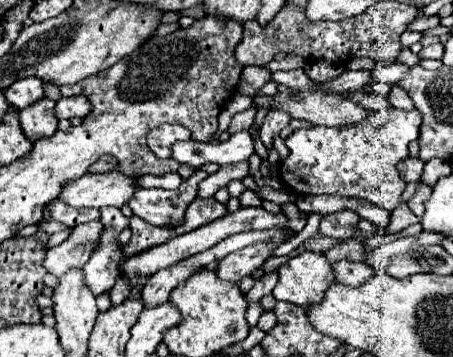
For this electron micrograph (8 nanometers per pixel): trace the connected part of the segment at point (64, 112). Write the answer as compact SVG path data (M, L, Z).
M61 97L55 105L55 117L57 119L71 119L71 117L85 117L91 109L91 103L87 97Z

